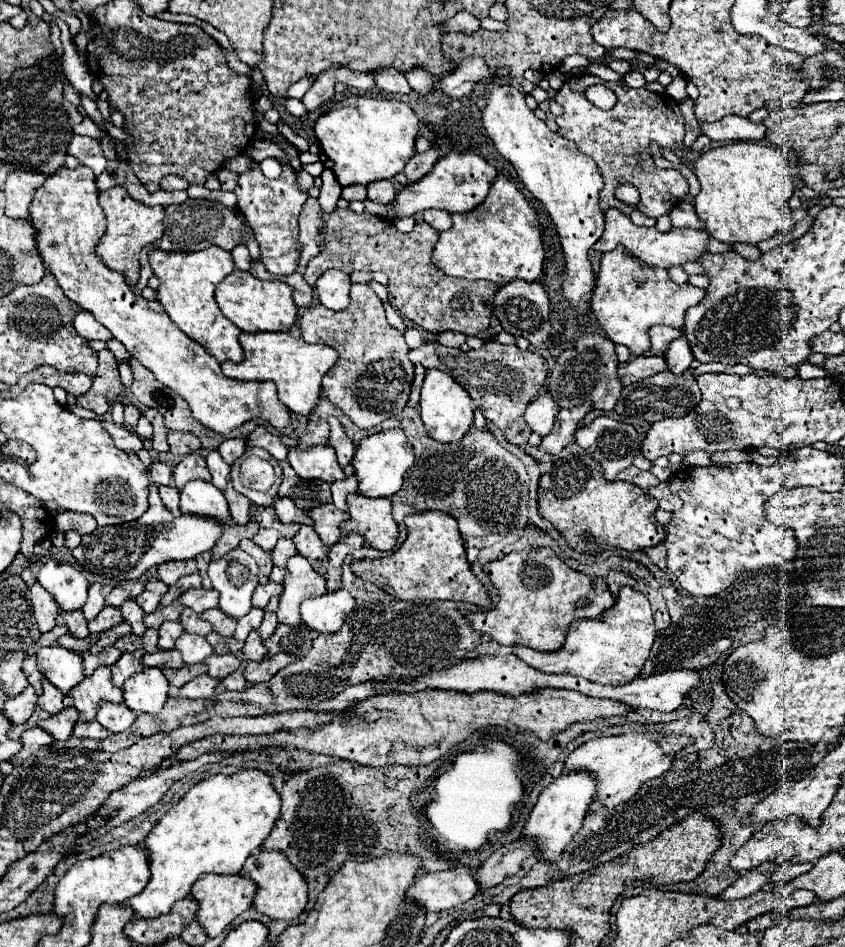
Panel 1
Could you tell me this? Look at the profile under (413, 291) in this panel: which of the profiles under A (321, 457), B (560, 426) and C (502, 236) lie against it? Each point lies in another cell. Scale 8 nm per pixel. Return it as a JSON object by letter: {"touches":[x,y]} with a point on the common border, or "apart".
{"A":"apart","B":"apart","C":{"touches":[455,276]}}

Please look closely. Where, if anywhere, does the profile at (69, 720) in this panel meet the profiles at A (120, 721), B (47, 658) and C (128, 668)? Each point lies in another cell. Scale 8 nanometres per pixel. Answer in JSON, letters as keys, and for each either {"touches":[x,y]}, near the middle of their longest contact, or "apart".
{"A":"apart","B":"apart","C":"apart"}

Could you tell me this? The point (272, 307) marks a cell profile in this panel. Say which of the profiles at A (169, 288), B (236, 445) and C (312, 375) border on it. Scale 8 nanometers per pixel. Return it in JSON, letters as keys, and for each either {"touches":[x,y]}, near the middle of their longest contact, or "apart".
{"A":{"touches":[218,305]},"B":"apart","C":{"touches":[265,331]}}

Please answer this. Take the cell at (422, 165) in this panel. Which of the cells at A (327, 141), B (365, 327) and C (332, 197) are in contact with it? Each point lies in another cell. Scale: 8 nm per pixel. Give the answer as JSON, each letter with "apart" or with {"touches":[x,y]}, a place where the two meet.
{"A":{"touches":[406,161]},"B":"apart","C":"apart"}

